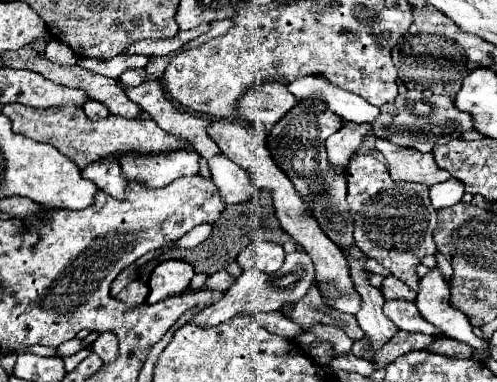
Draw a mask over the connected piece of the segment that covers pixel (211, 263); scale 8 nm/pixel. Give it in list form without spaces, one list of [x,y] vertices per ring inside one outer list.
[[[260,191],[258,197],[254,201],[248,201],[248,203],[238,203],[238,205],[228,205],[224,211],[222,211],[222,217],[216,221],[216,225],[212,227],[212,233],[210,237],[194,247],[194,249],[174,249],[166,255],[162,255],[156,263],[152,265],[146,265],[144,271],[142,271],[142,281],[148,281],[152,269],[164,261],[164,259],[184,259],[188,263],[194,265],[196,273],[204,273],[204,275],[212,275],[216,271],[222,271],[228,267],[228,261],[234,259],[238,255],[238,251],[246,245],[250,245],[252,241],[256,239],[266,239],[266,241],[272,241],[272,243],[278,243],[282,245],[282,227],[280,227],[280,221],[276,219],[274,215],[274,207],[272,207],[272,195],[268,191]]]

